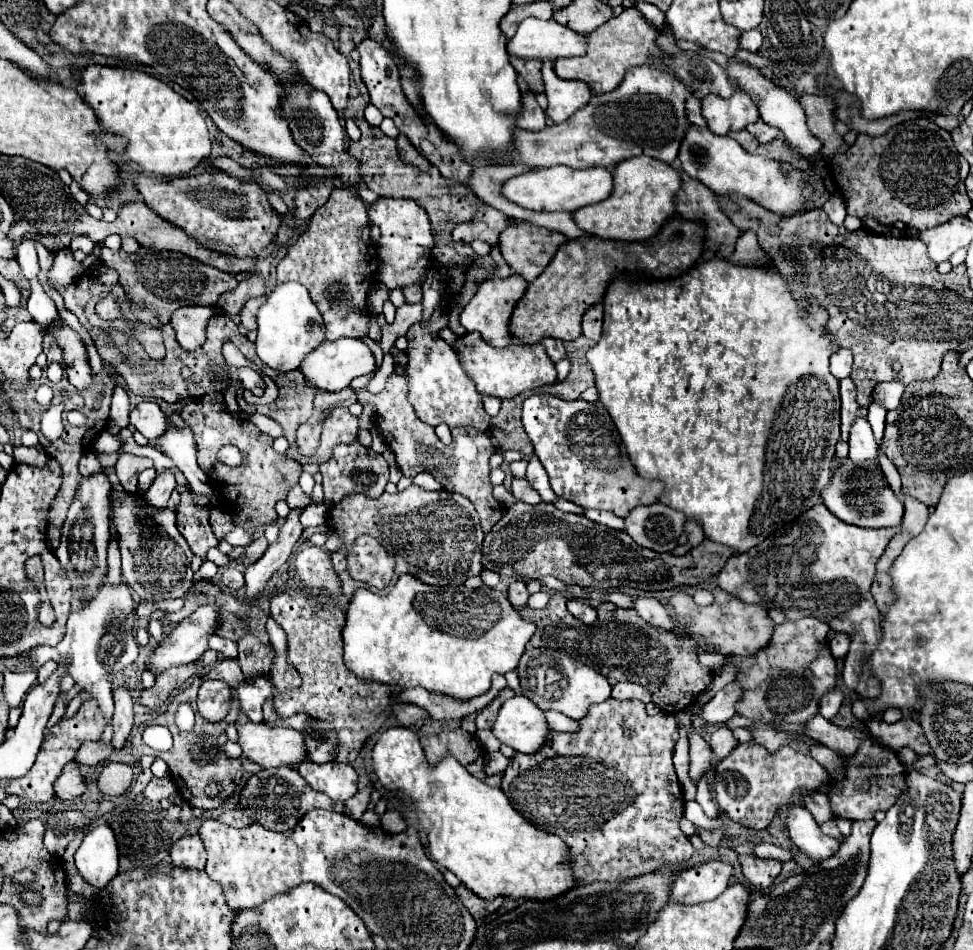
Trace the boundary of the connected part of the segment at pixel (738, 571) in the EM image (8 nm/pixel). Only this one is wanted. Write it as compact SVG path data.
M906 496L904 508L906 512L900 532L900 526L882 530L850 526L842 520L836 520L824 504L816 504L794 522L790 522L786 528L774 532L774 536L770 536L756 548L750 548L746 554L732 556L718 572L716 584L724 592L738 596L738 600L744 600L748 604L762 604L766 608L776 608L784 612L786 620L814 616L826 622L834 632L848 634L852 638L852 644L844 660L844 684L860 698L878 696L880 684L874 676L870 676L866 660L880 642L880 612L870 594L870 584L876 568L880 572L888 572L906 542L916 536L928 520L928 506L918 502L916 498Z

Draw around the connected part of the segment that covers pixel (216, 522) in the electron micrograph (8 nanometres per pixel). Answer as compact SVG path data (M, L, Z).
M210 508L210 524L214 528L214 534L218 536L218 540L232 528L232 518L224 508Z

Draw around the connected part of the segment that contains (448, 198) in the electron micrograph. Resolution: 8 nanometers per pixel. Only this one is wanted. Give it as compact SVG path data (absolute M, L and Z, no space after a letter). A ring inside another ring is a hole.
M364 118L356 120L358 128L362 130L362 138L358 142L350 142L348 152L360 160L362 164L362 178L366 182L366 186L376 192L378 196L390 196L390 198L412 198L416 200L428 214L430 224L432 224L432 234L436 238L436 246L432 250L432 258L438 264L448 264L454 262L454 270L450 274L450 282L448 282L448 290L452 294L452 302L450 302L450 312L448 312L448 328L458 334L464 336L466 330L460 326L458 318L462 308L472 300L472 296L476 294L480 282L474 280L466 280L466 268L468 266L480 266L480 268L490 268L494 262L490 256L476 256L474 250L470 248L470 244L462 244L462 242L454 242L450 238L450 230L458 224L458 222L466 222L472 220L476 214L476 206L481 203L480 199L473 193L468 186L452 186L450 180L442 178L442 174L438 172L436 166L432 166L428 172L422 172L418 168L414 168L412 164L402 162L402 158L398 156L398 148L396 148L396 140L388 138L386 134L382 134L380 128L370 126Z

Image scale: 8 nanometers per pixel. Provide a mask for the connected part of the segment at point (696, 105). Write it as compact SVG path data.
M690 96L686 100L686 112L688 112L688 118L692 124L696 126L706 126L706 118L702 116L702 98L698 96Z

